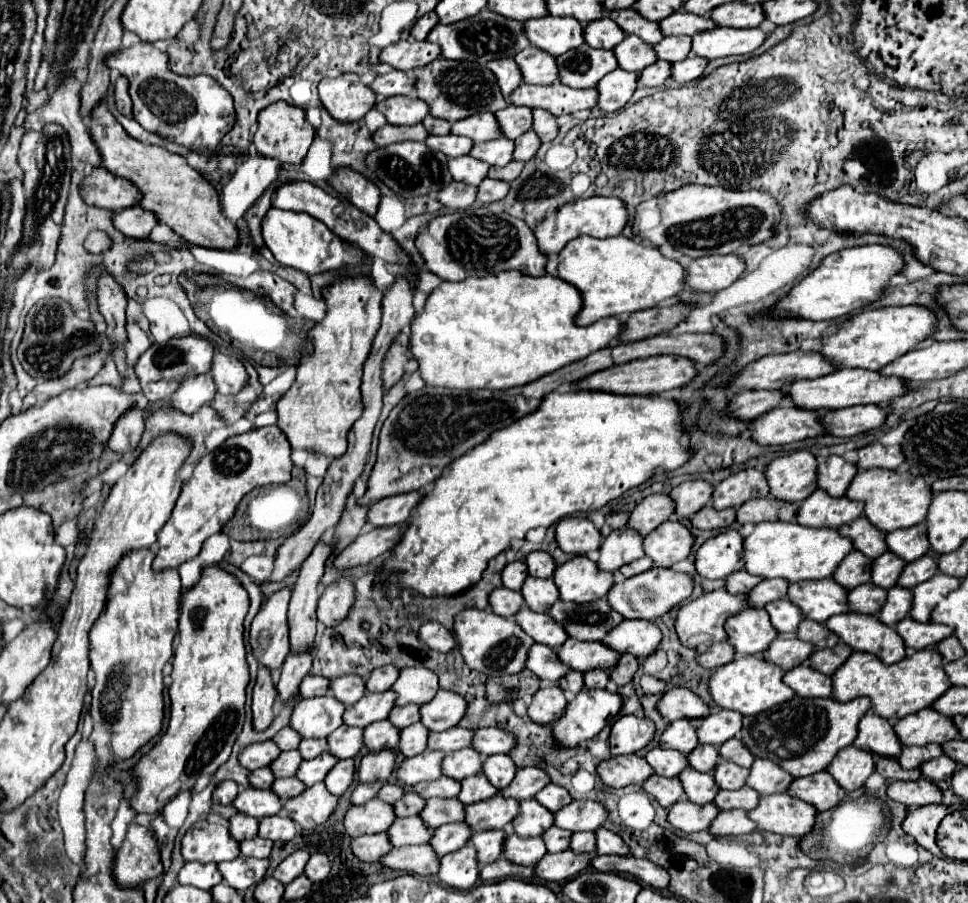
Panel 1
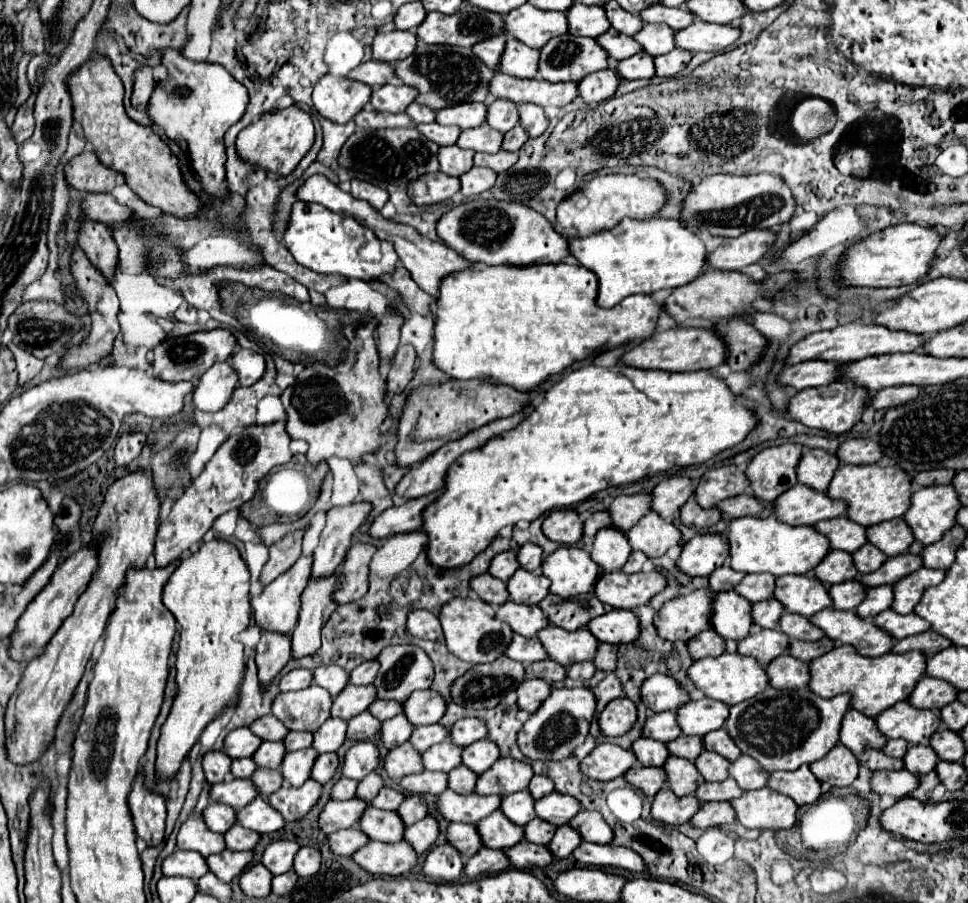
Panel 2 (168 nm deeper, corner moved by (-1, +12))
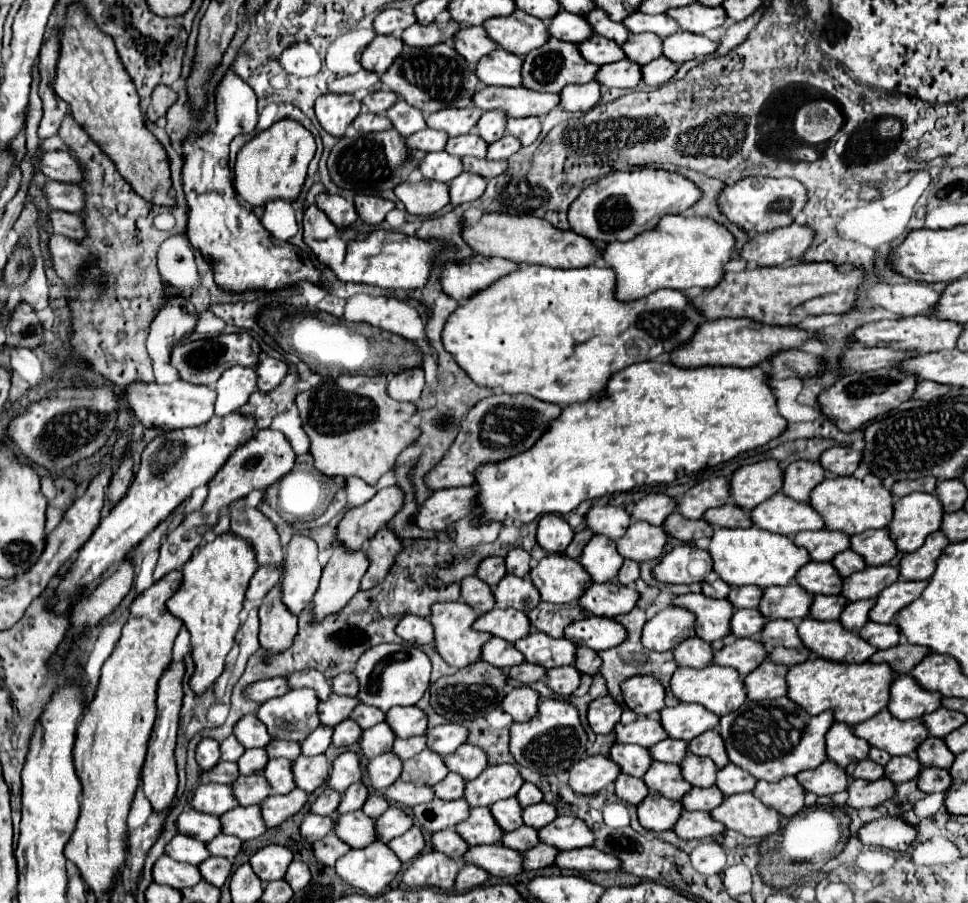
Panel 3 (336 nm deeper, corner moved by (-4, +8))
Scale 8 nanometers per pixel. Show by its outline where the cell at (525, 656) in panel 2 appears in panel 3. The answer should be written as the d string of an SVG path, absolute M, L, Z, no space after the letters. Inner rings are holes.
M490 638L480 650L480 660L494 664L498 668L510 668L510 666L520 664L522 656L510 642L502 638Z

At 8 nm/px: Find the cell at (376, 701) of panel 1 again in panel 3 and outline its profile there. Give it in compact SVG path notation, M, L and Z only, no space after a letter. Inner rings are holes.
M330 696L326 702L318 704L318 718L320 724L324 726L332 726L338 722L328 722L328 720L346 720L350 716L350 712L354 710L354 706L360 704L358 698L348 698L348 696Z

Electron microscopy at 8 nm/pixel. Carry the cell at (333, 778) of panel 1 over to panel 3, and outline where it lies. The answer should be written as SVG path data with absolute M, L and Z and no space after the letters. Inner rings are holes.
M298 756L292 762L292 776L296 788L304 792L314 792L320 784L326 782L328 778L328 760L326 756Z

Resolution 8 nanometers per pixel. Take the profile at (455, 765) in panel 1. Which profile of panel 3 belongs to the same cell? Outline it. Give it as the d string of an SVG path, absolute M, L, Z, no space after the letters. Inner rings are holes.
M422 750L418 756L402 762L400 780L434 786L446 774L448 774L448 768L442 764L442 756L438 756L436 752L430 752L430 750Z

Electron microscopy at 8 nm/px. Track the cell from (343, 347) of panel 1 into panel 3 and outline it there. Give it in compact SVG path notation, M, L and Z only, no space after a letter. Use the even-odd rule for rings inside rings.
M342 374L338 378L324 378L324 384L316 386L312 392L298 394L296 406L302 416L306 434L310 436L310 454L314 456L314 466L326 476L358 476L366 484L376 486L378 478L396 466L396 458L400 452L416 442L420 436L420 428L410 424L408 420L418 412L412 402L396 402L386 392L386 376L348 376Z

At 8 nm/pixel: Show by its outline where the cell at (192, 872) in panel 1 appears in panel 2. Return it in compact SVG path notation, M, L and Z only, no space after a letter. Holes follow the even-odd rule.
M175 850L163 862L165 876L187 876L187 878L199 880L207 872L209 872L207 860L199 856L199 852L191 852L191 850Z

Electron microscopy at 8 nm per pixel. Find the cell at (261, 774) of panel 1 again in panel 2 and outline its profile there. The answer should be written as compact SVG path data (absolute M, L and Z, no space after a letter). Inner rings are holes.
M239 758L239 760L233 760L231 764L231 774L235 778L251 778L255 770L257 770L257 764L253 758Z

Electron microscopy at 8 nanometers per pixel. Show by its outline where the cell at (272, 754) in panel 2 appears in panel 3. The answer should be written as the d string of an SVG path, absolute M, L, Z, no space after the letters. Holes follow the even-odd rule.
M254 748L254 750L246 750L240 758L238 758L238 772L240 774L256 774L262 770L262 764L266 764L268 756L264 748Z

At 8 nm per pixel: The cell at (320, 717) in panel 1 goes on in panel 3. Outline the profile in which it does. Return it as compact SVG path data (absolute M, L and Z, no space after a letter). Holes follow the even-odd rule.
M302 688L264 702L256 716L266 724L272 738L302 742L314 728L320 726L316 706L318 698L314 692L310 692L310 688Z

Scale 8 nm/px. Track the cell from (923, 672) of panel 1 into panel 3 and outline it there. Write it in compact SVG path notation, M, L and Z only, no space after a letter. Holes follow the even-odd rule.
M810 656L806 662L796 664L788 670L786 696L812 716L824 710L832 710L836 722L856 726L886 708L892 678L894 672L888 664L834 664L818 656Z

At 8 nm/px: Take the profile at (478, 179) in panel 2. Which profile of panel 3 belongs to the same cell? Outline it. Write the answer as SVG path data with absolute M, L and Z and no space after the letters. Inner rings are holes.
M462 172L448 184L450 204L458 206L464 202L478 200L484 194L484 190L486 190L486 180L482 180L482 176L474 176L472 172Z

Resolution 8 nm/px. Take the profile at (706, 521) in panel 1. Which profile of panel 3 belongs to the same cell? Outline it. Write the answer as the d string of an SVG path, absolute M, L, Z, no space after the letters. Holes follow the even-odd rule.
M672 512L668 520L664 522L664 528L670 536L682 540L682 542L694 542L702 536L712 536L712 526L704 520L686 520L680 512Z

